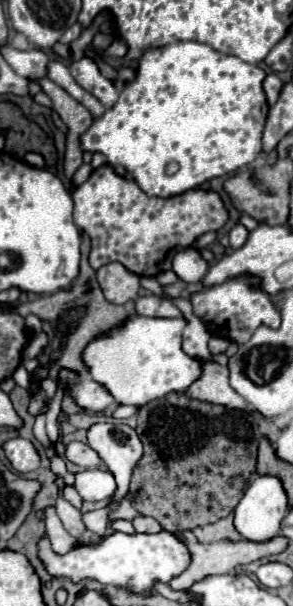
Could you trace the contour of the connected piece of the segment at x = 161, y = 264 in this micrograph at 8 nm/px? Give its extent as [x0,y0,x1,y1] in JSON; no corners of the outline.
[71,165,229,277]

